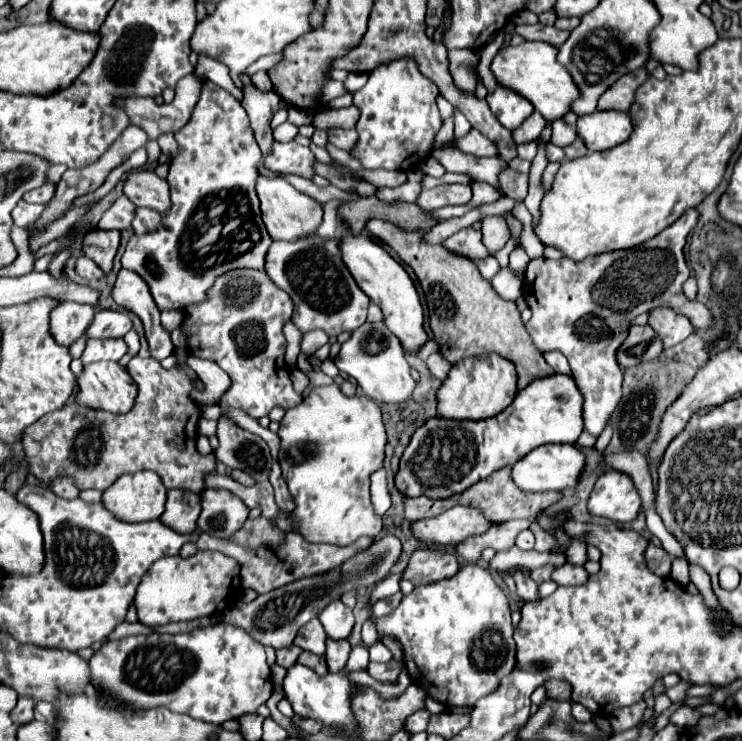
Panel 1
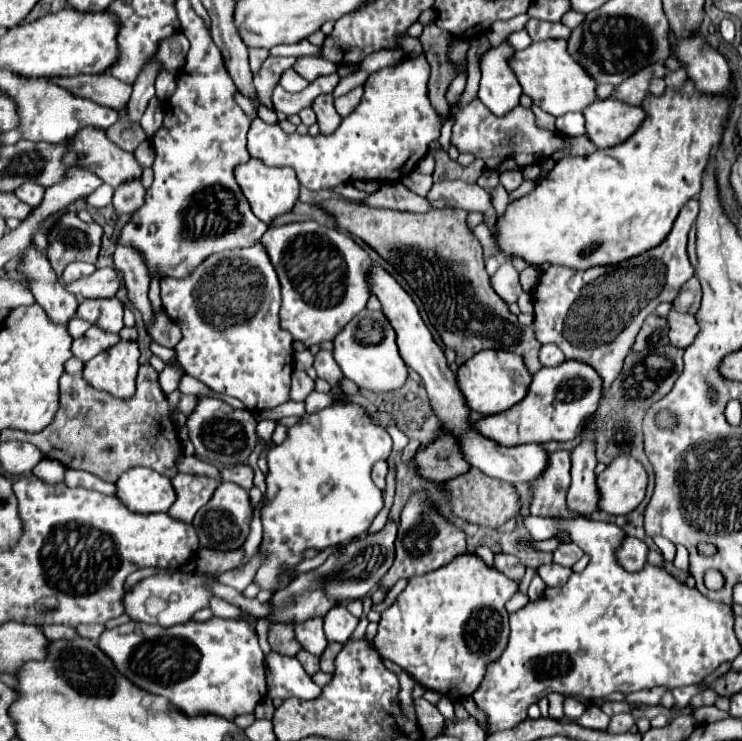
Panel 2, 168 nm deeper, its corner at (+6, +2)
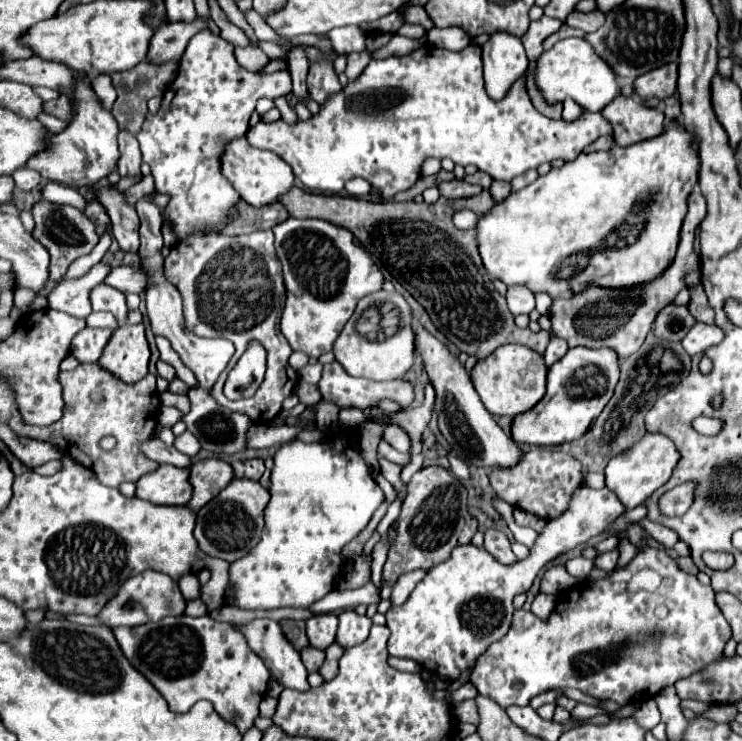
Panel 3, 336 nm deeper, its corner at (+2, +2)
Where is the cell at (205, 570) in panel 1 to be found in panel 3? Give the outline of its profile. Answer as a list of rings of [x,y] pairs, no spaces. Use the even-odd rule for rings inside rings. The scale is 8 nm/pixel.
[[[144,570],[142,574],[136,574],[124,582],[120,592],[106,604],[106,608],[102,610],[102,614],[98,614],[98,618],[110,628],[142,626],[146,622],[158,622],[160,618],[166,618],[166,616],[184,614],[184,610],[186,610],[186,598],[182,596],[178,584],[162,572]]]

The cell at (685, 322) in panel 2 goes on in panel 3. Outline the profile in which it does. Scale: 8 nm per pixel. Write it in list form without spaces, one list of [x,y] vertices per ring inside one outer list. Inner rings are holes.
[[[696,322],[696,324],[690,328],[690,332],[684,336],[682,346],[684,346],[684,350],[686,350],[690,356],[694,356],[694,354],[706,350],[708,346],[718,344],[720,340],[722,340],[722,330],[720,330],[718,326]]]

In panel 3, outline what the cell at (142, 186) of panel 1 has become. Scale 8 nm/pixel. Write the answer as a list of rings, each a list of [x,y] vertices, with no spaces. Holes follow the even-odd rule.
[[[82,74],[78,78],[78,86],[74,92],[76,106],[74,106],[74,120],[68,124],[68,128],[56,136],[52,136],[38,154],[34,154],[28,162],[26,168],[38,170],[38,174],[48,180],[48,182],[58,182],[66,184],[72,188],[82,188],[82,186],[94,186],[102,178],[106,178],[112,170],[118,166],[120,150],[118,150],[118,124],[114,116],[104,110],[90,88],[90,78]]]

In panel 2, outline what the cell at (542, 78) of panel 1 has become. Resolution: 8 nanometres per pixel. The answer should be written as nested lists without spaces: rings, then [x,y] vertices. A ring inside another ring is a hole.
[[[566,40],[534,42],[526,50],[516,52],[512,60],[512,70],[524,94],[528,94],[536,106],[540,106],[552,116],[562,116],[566,112],[582,112],[596,100],[598,82],[590,78],[578,62],[574,62],[574,58],[568,52]]]

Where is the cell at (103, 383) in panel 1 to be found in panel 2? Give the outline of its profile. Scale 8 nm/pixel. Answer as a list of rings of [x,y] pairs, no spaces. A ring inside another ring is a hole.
[[[120,340],[118,344],[110,346],[102,354],[94,356],[90,362],[84,364],[84,378],[88,384],[92,384],[98,390],[110,392],[116,398],[130,398],[136,392],[136,372],[138,372],[138,358],[140,358],[140,348],[136,340]]]

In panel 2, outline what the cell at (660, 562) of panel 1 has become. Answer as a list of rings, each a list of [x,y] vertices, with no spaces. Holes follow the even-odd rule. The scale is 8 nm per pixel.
[[[626,536],[616,550],[616,560],[624,570],[638,572],[642,570],[642,564],[646,564],[646,554],[648,554],[648,546],[642,540]]]

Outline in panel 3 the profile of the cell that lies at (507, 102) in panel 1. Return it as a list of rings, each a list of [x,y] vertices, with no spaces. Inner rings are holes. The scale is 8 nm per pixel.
[[[494,32],[482,46],[484,84],[492,100],[502,100],[510,86],[526,72],[528,58],[520,38],[508,32]]]

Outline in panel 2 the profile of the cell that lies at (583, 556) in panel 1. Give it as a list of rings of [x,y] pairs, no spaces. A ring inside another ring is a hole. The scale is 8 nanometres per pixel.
[[[556,450],[548,454],[548,466],[546,470],[530,482],[530,514],[536,516],[554,516],[554,518],[572,518],[576,514],[570,514],[566,510],[566,492],[570,486],[570,452]]]

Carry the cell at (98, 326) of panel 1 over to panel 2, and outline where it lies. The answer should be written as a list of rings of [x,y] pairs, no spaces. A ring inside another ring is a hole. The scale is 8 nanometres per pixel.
[[[86,298],[80,302],[76,316],[116,334],[124,328],[122,302],[118,298]]]

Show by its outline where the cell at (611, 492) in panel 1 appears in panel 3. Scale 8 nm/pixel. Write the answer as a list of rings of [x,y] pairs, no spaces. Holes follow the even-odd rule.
[[[646,434],[640,442],[636,442],[630,450],[614,456],[606,466],[606,486],[616,492],[618,500],[626,508],[636,508],[644,504],[646,498],[652,496],[662,484],[668,482],[672,468],[676,466],[680,454],[674,442],[664,434]]]

